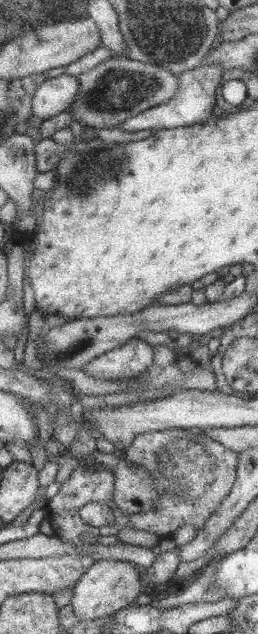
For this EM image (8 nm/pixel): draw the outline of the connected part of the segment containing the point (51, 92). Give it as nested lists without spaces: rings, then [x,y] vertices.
[[[63,73],[46,79],[36,90],[32,99],[33,116],[36,121],[46,120],[66,111],[75,101],[79,91],[79,78]]]

